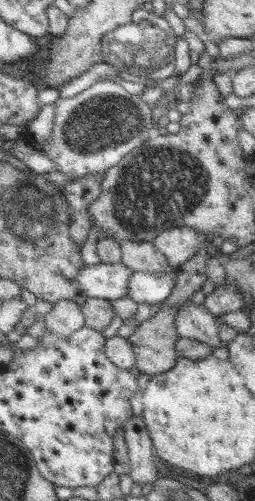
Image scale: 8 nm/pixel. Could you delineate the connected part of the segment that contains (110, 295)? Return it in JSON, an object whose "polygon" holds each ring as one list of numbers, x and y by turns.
{"polygon":[[124,263,87,265,81,268,80,282,92,298,118,300,126,297,126,289,133,270]]}

